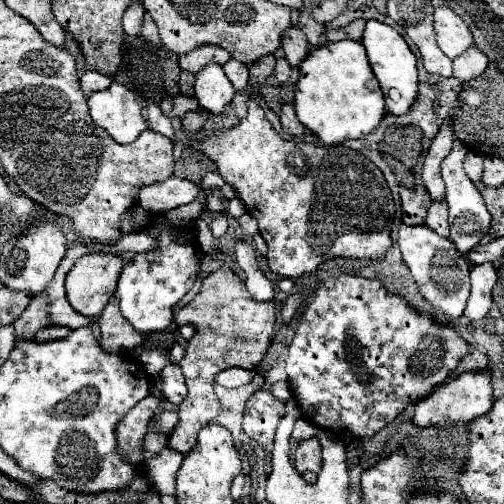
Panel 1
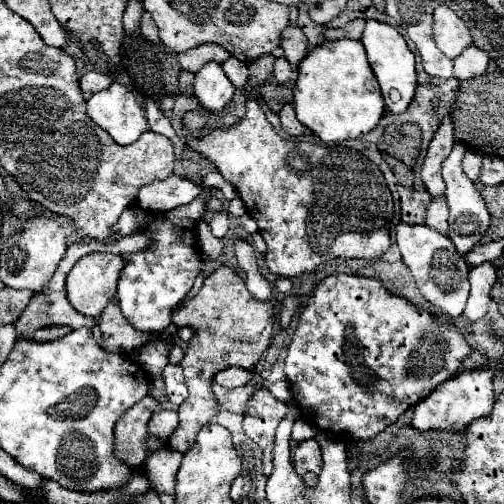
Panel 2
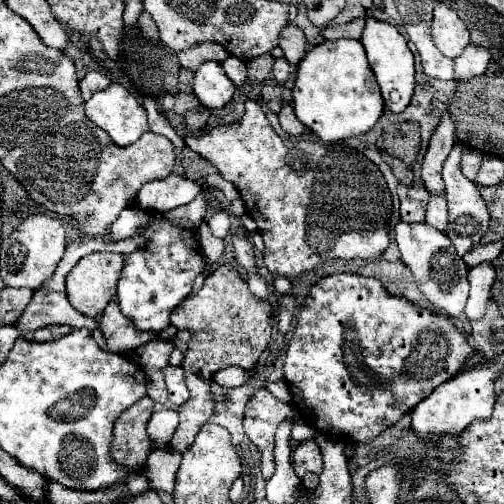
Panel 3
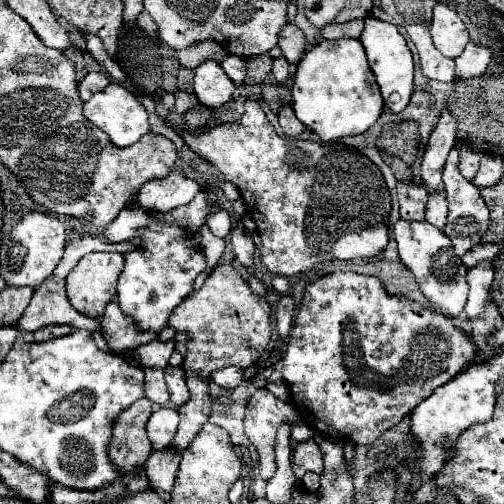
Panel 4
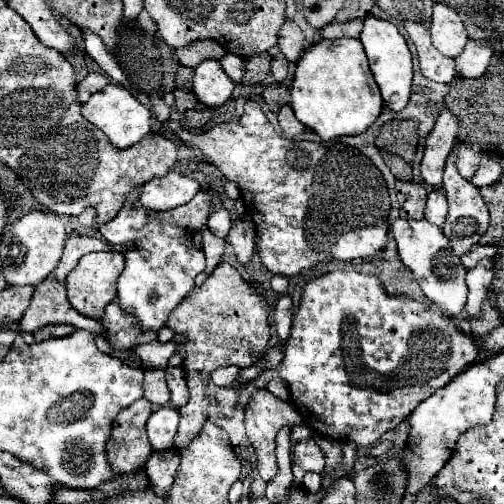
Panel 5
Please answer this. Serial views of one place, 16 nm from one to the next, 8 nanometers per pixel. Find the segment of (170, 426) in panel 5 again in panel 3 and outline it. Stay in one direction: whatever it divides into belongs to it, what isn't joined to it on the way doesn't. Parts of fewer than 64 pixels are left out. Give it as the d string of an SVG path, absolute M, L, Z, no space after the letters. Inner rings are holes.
M160 408L148 420L148 436L158 448L168 448L178 428L178 412L172 408Z

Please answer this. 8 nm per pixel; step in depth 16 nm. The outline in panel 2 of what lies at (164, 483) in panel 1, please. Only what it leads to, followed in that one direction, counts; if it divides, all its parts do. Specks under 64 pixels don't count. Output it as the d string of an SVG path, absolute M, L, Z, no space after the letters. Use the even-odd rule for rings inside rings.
M164 448L154 452L148 460L146 460L146 476L150 480L152 490L156 492L166 492L166 494L174 494L174 486L176 486L176 472L180 468L180 458L182 454L172 450L172 448Z

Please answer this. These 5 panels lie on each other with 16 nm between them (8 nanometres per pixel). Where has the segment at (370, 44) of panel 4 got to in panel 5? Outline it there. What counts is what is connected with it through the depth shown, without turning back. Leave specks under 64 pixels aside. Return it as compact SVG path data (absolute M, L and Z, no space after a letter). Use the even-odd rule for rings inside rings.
M366 16L364 18L364 28L360 32L360 42L366 50L368 62L370 62L370 70L374 74L374 80L382 92L384 104L394 110L400 112L408 98L410 98L410 88L412 88L412 54L406 46L404 36L398 32L396 24L388 22L388 20L380 20L376 16Z

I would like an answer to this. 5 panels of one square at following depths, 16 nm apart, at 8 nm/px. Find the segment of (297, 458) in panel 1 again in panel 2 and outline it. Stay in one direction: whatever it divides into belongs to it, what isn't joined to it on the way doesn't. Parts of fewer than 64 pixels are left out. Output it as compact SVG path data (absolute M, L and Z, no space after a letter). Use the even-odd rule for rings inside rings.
M314 438L304 440L296 446L296 450L294 450L294 470L301 477L306 472L321 473L322 454L320 454L320 446Z

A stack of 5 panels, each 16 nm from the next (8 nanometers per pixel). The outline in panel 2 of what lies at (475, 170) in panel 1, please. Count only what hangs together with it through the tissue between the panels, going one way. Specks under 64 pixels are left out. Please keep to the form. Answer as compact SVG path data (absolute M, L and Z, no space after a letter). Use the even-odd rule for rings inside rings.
M466 152L464 158L462 158L462 170L464 170L464 174L472 182L478 180L480 168L482 168L482 154L478 154L478 152Z

